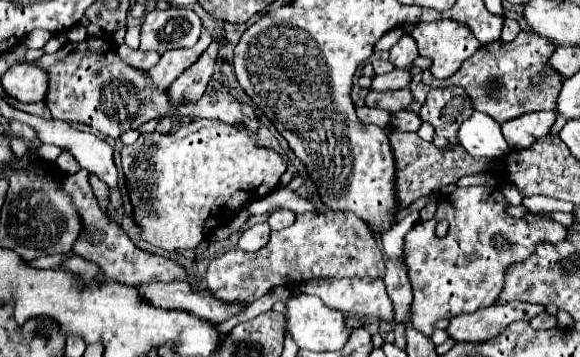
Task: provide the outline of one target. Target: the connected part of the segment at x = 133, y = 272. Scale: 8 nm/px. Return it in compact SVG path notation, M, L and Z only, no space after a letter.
M81 168L77 174L69 174L69 178L65 180L65 190L75 198L75 204L79 206L79 210L83 214L81 218L83 218L83 226L85 226L81 236L77 238L75 246L73 246L75 254L97 262L103 270L103 276L107 280L113 280L113 282L153 284L153 282L187 280L189 272L177 260L171 260L171 258L165 258L165 256L159 256L159 254L151 254L151 252L145 252L145 250L137 248L131 242L131 238L125 230L121 230L119 226L107 222L107 218L99 210L99 204L97 204L93 192L91 192L91 186L89 186L87 178L89 178L87 170Z

